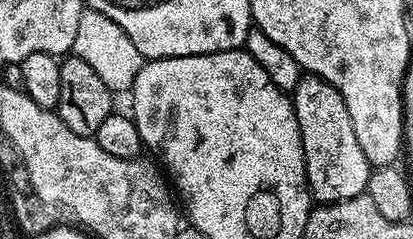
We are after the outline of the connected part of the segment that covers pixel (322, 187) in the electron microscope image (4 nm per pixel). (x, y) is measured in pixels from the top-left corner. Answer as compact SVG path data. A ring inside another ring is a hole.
M305 73L291 90L290 97L298 116L298 128L302 132L308 191L313 199L317 203L327 204L357 198L365 193L370 167L358 144L350 112L346 112L346 100L342 100L338 88L316 74Z

